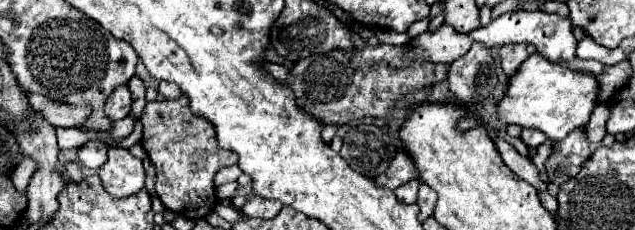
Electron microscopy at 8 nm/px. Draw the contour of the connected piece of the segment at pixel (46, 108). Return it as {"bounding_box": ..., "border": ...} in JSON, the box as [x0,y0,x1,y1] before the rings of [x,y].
{"bounding_box":[28,94,90,126],"border":[[[28,94],[28,100],[30,106],[38,110],[52,126],[80,126],[90,114],[88,106],[70,106],[64,102],[54,102],[42,94]]]}

